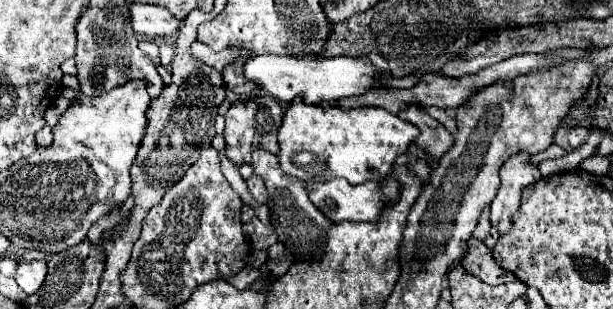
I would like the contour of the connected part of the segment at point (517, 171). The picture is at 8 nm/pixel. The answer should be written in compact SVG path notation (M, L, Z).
M518 154L510 156L510 160L504 162L500 178L502 184L496 198L492 200L490 222L498 230L498 234L504 234L510 228L510 216L518 210L522 188L538 182L542 174L538 166L530 162L530 154Z

